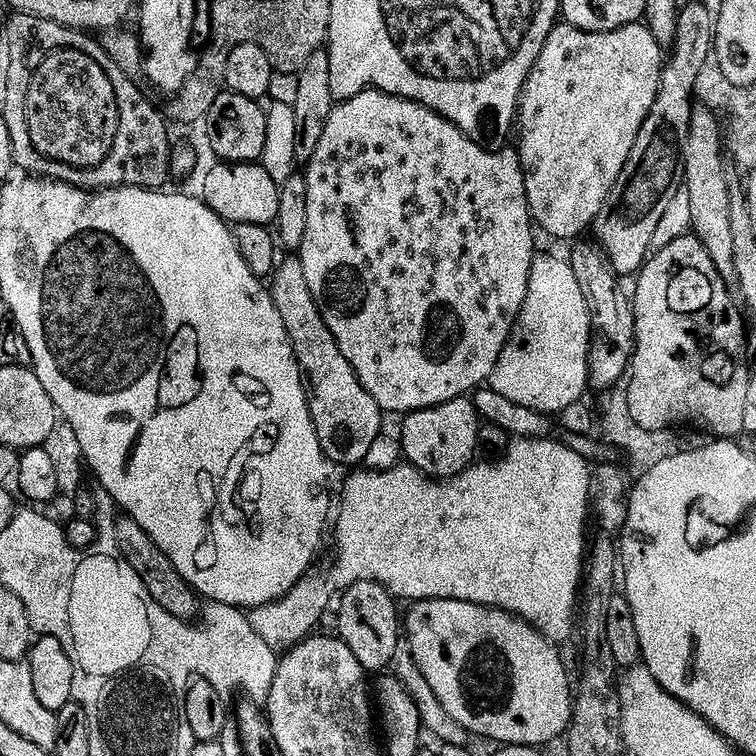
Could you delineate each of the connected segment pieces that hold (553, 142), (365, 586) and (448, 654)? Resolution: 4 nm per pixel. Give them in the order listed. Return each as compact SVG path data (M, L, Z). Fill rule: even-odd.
M567 22L553 28L520 93L518 109L518 155L524 168L528 210L539 231L549 232L556 240L575 241L580 238L575 236L595 225L622 174L622 166L626 166L626 158L630 158L630 150L634 150L634 142L638 142L638 130L642 130L654 98L658 98L665 59L665 49L658 46L643 22L613 32L587 32Z
M360 580L357 584L348 586L348 589L339 597L338 608L339 604L340 629L338 629L338 635L346 642L346 646L350 646L354 658L358 658L364 671L369 674L380 674L391 669L394 654L401 651L402 648L402 612L396 609L398 604L394 597L380 584L376 584L372 580Z
M417 600L411 605L412 608L406 612L406 648L412 653L414 662L418 662L418 670L422 670L426 682L438 694L438 702L446 706L450 718L462 722L462 726L473 737L485 736L488 740L497 740L500 746L541 746L556 740L567 733L572 722L572 701L574 699L574 688L568 685L568 672L564 669L564 660L555 643L541 629L528 624L525 620L504 612L500 608L487 608L481 604L471 604L461 600Z

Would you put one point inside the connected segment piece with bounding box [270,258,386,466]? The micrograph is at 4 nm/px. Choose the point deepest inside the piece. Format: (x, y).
(347, 420)

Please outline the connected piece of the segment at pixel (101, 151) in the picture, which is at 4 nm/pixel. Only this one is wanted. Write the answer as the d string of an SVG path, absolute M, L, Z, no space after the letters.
M72 49L53 52L38 66L30 82L26 102L30 138L53 165L94 168L113 148L120 106L107 69L93 58L89 53Z

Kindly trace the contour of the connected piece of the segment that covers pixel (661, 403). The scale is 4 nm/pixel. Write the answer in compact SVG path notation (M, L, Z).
M691 234L670 242L670 246L659 249L645 263L635 277L634 283L636 283L636 296L634 292L632 309L636 315L636 350L632 354L630 371L627 375L630 380L630 413L634 422L638 426L642 426L642 429L654 432L675 429L676 424L693 424L694 427L701 428L704 432L713 432L713 437L716 438L739 437L744 431L744 423L746 422L746 386L750 375L750 369L744 365L744 324L746 325L746 320L741 309L739 307L736 309L732 305L733 293L725 286L714 262L710 262L710 254L706 254L702 242L698 242Z

